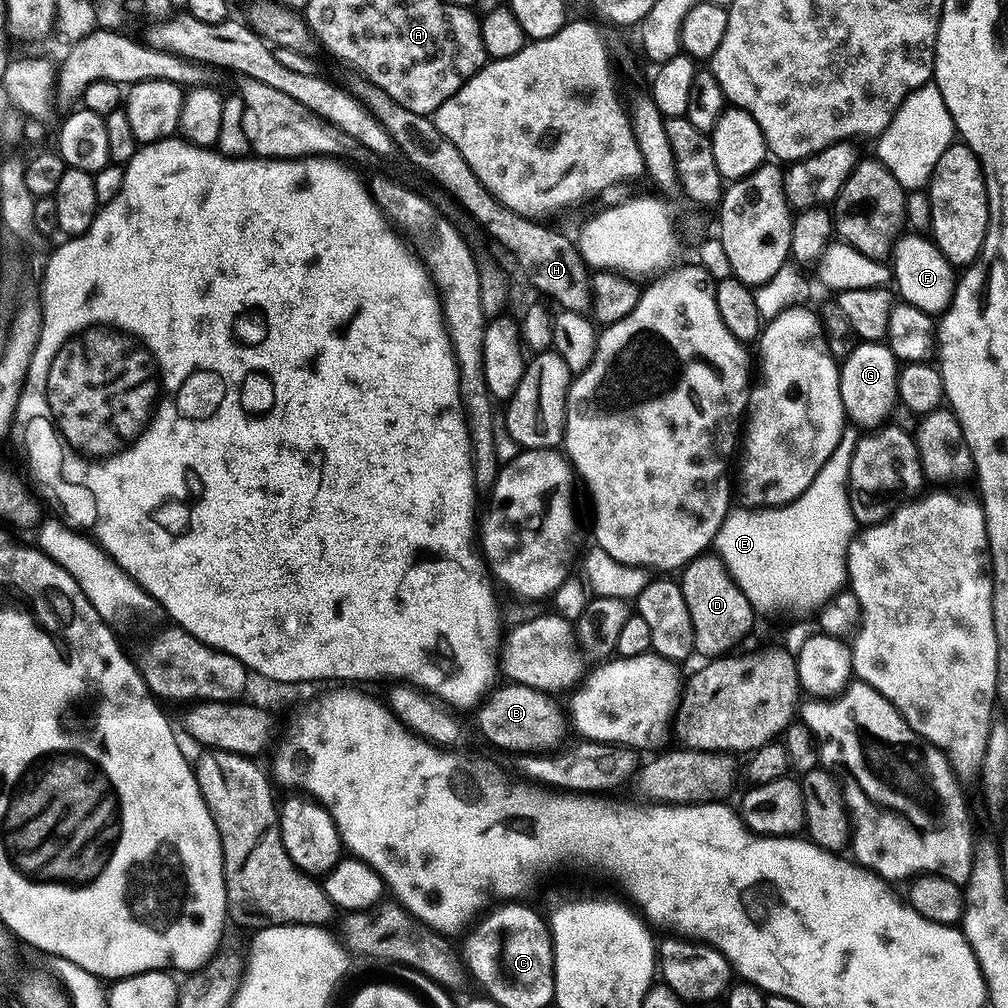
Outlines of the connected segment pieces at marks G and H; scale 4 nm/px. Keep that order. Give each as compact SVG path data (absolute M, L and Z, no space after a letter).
M860 342L850 354L850 358L846 358L839 365L839 369L840 393L844 403L845 417L861 429L863 429L862 427L864 430L879 429L893 415L893 408L898 403L896 395L898 361L896 355L888 349L887 343Z
M356 78L350 92L357 97L361 104L368 109L370 114L378 120L380 125L390 134L393 145L413 164L421 168L428 176L437 180L439 187L443 189L459 205L465 213L477 221L483 231L493 241L495 239L508 252L516 255L516 260L528 271L532 284L544 296L549 296L563 311L587 313L592 307L592 282L590 269L581 258L577 245L568 236L560 232L554 232L547 228L544 222L519 216L505 208L499 200L482 186L482 182L470 170L466 158L458 154L458 146L450 142L438 130L438 126L428 116L414 114L414 110L406 110L406 106L398 106L386 90L374 86L374 82L363 78Z

